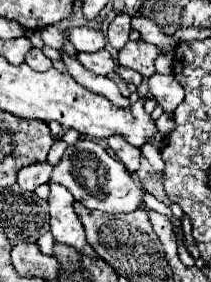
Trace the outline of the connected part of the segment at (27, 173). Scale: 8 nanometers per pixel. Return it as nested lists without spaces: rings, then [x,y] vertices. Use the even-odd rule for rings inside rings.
[[[35,163],[29,167],[23,167],[17,175],[17,183],[25,191],[35,191],[39,185],[47,183],[51,179],[51,165],[49,163]]]

